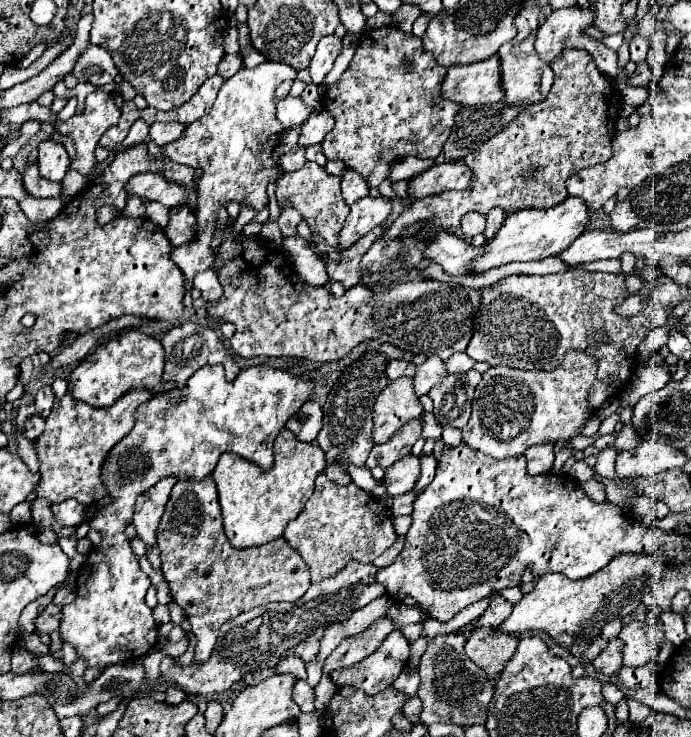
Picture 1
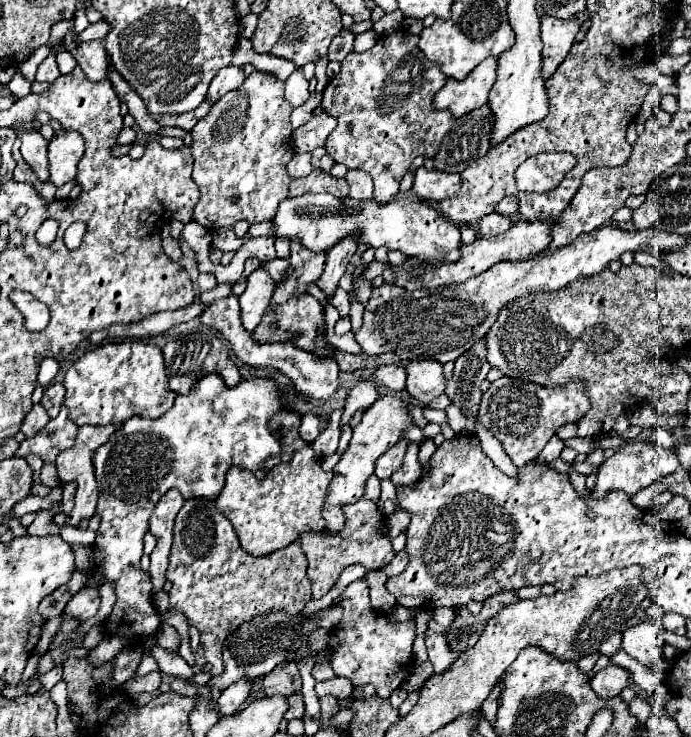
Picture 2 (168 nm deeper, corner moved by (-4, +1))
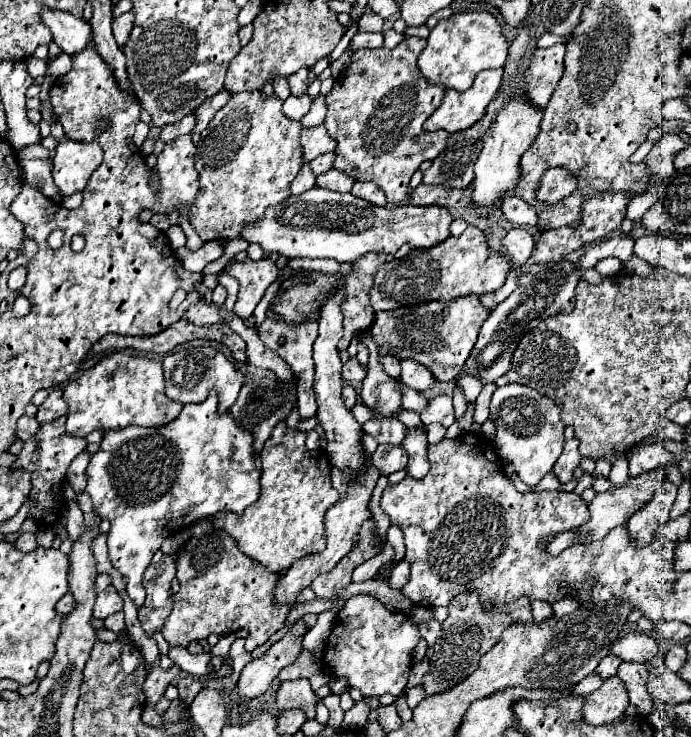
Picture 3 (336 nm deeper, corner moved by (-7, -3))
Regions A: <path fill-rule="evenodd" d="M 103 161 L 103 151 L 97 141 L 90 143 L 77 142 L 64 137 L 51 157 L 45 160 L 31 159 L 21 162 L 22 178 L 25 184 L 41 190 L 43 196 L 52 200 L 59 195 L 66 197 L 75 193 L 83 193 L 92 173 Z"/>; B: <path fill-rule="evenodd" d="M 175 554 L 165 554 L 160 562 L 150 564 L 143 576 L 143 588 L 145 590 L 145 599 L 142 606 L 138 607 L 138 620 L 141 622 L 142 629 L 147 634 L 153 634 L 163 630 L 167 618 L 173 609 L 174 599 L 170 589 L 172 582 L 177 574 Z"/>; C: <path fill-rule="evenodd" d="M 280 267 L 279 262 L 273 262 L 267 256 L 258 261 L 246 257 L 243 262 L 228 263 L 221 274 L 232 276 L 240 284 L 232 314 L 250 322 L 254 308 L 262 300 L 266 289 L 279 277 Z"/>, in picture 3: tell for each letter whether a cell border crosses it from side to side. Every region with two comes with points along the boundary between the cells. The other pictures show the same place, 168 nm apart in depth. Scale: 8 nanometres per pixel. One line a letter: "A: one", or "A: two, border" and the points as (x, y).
A: two, border (52, 156), (51, 174), (59, 194)
B: one
C: one

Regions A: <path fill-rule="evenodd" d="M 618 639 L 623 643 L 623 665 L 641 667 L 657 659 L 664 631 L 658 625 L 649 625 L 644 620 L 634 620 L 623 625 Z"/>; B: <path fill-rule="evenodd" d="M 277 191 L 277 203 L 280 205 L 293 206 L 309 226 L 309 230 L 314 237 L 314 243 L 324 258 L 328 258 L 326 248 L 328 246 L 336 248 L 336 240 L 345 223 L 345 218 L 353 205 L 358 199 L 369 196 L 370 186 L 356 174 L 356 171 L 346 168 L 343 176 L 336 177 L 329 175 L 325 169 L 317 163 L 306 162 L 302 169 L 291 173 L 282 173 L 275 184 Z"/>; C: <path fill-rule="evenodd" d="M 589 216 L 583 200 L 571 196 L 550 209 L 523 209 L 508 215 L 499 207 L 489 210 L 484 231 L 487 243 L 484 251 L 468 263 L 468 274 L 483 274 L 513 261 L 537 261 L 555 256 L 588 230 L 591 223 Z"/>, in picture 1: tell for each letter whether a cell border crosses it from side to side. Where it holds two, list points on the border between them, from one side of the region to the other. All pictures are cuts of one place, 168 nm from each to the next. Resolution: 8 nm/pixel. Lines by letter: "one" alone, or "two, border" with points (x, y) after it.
A: one
B: two, border (341, 177), (339, 186), (342, 198), (349, 206)
C: two, border (507, 215), (495, 233), (487, 240)

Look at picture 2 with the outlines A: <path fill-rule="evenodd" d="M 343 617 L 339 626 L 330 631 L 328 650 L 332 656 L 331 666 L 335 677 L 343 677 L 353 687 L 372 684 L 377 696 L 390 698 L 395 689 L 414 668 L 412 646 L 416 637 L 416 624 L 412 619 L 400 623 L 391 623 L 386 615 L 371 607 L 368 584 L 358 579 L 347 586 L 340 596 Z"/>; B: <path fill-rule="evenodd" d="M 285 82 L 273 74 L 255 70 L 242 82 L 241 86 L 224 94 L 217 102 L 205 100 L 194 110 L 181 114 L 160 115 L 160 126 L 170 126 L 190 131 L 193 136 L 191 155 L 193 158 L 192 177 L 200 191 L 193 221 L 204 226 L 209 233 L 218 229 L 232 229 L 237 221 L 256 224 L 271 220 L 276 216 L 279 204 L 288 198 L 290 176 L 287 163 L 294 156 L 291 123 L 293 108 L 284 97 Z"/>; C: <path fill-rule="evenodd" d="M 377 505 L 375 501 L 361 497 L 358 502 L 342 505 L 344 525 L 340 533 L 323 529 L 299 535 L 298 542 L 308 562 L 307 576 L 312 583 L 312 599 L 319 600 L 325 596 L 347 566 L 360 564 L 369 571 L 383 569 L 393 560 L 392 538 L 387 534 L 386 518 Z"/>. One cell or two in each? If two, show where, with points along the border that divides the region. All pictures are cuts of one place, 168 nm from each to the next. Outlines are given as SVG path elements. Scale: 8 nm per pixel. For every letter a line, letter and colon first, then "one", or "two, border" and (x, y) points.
A: one
B: two, border (214, 102), (208, 112), (189, 130)
C: one

